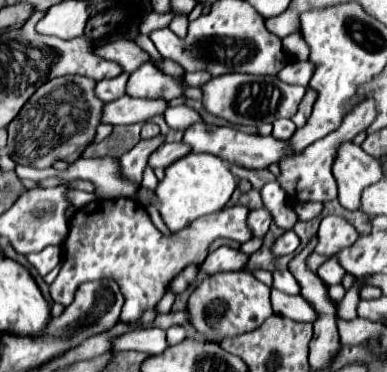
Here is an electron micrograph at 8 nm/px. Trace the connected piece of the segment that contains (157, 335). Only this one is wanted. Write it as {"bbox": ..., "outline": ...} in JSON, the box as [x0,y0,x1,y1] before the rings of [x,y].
{"bbox":[112,329,168,355],"outline":[[[134,329],[128,333],[122,333],[120,337],[114,337],[112,349],[114,351],[144,351],[148,355],[163,353],[168,347],[166,332],[162,329]]]}

